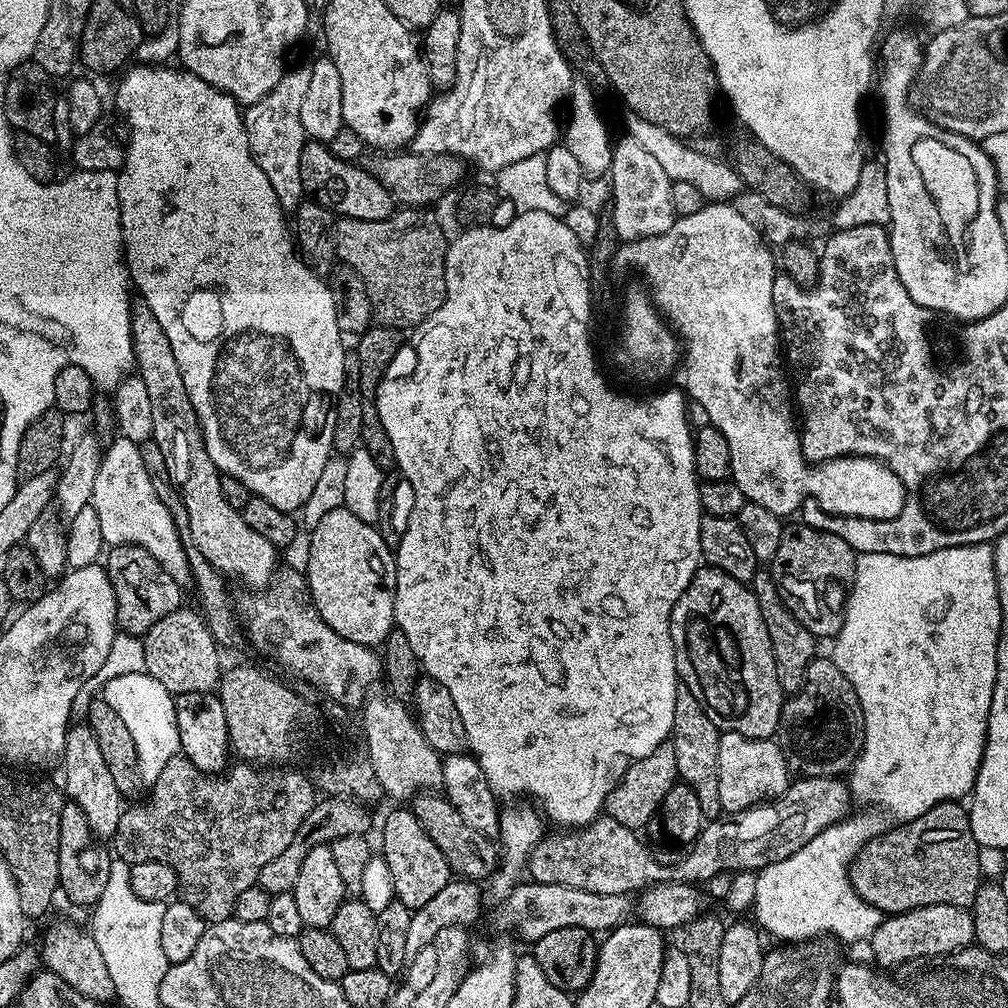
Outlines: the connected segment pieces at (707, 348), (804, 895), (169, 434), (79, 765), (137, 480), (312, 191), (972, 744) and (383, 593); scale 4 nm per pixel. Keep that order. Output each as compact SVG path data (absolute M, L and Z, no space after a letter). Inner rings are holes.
M708 202L694 214L677 216L670 230L661 236L651 236L641 240L630 240L621 243L616 249L614 257L618 265L625 264L628 268L637 268L642 275L648 279L650 297L652 303L662 313L663 319L674 329L675 335L682 341L682 368L684 366L684 384L682 388L685 393L708 415L707 423L716 428L726 438L726 446L730 446L730 462L732 463L731 480L742 490L745 501L762 506L770 510L775 516L787 518L791 512L800 508L800 503L807 496L816 499L815 507L819 511L826 512L830 516L853 516L854 518L866 518L867 520L893 520L904 514L906 493L900 481L888 471L879 461L871 460L868 456L840 457L837 460L826 460L823 462L808 463L800 453L800 434L797 421L794 419L794 404L790 399L790 384L782 371L782 356L778 351L778 317L772 305L772 278L774 275L774 256L770 253L769 245L765 243L734 208L730 202Z
M860 816L857 820L852 819L839 820L834 826L822 830L822 834L810 838L810 842L806 842L802 850L790 854L790 858L782 858L782 862L774 862L756 872L757 893L753 900L757 920L755 923L765 933L768 931L780 940L792 940L788 942L812 942L808 940L815 936L837 936L838 939L852 944L855 940L867 941L872 937L881 922L882 913L856 893L854 886L848 881L848 867L865 844L869 844L889 827L890 821L884 816Z
M140 302L132 309L132 345L134 346L134 358L136 359L135 371L142 378L150 397L150 411L154 418L154 430L152 439L158 442L158 450L162 450L162 458L166 458L166 474L170 478L172 485L178 490L182 498L183 519L188 519L188 532L192 535L192 544L195 551L210 566L225 577L233 576L236 580L241 580L244 584L249 584L249 589L260 590L271 584L272 577L278 571L276 556L278 550L262 534L257 534L251 526L246 526L246 518L242 518L239 508L230 506L226 502L226 497L222 494L222 473L210 462L210 454L206 454L206 442L198 422L198 414L186 394L186 382L182 382L182 370L178 370L178 362L174 359L174 350L170 347L170 342L166 338L162 326L158 326L158 318L146 306Z
M86 722L73 723L66 734L64 743L63 791L71 803L77 804L86 814L86 822L90 822L92 835L101 841L108 842L115 837L118 830L118 818L126 807L125 797L121 796L118 786L114 786L114 777L106 766L106 758L102 758L102 749L98 747L98 738L94 738L94 730Z
M122 435L115 437L112 445L103 449L98 474L94 478L94 494L91 508L98 514L98 526L102 530L105 545L133 544L142 546L174 578L181 586L192 583L192 567L188 561L189 551L184 550L180 534L176 530L177 517L166 506L162 506L162 498L158 498L158 490L154 490L154 482L150 474L146 474L146 466L142 462L139 444L130 442L130 438Z
M308 142L302 150L302 186L313 201L326 207L340 218L362 218L378 222L390 218L398 204L392 192L378 182L367 167L359 168L348 160L339 160L327 143Z
M971 544L970 546L956 546L946 550L934 550L930 554L917 556L895 556L885 552L865 552L857 555L856 568L852 571L852 579L848 590L848 599L844 601L844 624L840 628L840 635L831 641L832 652L830 659L846 674L850 686L854 686L854 694L858 694L860 709L864 711L864 744L860 747L860 757L852 763L846 776L846 783L851 799L860 804L869 804L872 808L881 808L892 822L907 822L926 814L935 804L943 800L964 798L971 793L976 784L976 772L980 769L980 759L984 753L984 736L988 733L988 711L996 685L996 647L1000 641L1000 601L995 589L995 573L992 571L991 549L988 544ZM956 616L964 616L964 640L956 636L956 644L960 648L932 648L936 656L932 660L924 660L928 652L924 652L924 636L900 636L900 640L892 640L892 632L932 632L932 640L936 640L936 632L956 632L952 624L948 628L936 628L936 620L956 620Z
M348 508L326 514L310 531L308 594L320 617L343 640L379 646L396 623L396 558L376 524L367 524Z

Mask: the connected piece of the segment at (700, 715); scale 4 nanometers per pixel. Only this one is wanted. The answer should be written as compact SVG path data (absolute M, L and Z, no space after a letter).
M683 682L676 685L674 698L674 726L670 743L674 746L674 758L678 758L678 777L683 783L689 784L698 794L698 803L702 806L705 821L717 819L722 809L718 798L718 778L716 777L716 755L721 731L706 718L706 710L702 710L702 702L690 694Z

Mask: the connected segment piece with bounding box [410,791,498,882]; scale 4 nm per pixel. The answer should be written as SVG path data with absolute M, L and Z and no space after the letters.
M435 791L418 792L412 797L410 807L414 818L422 822L422 830L430 834L430 842L434 842L438 850L442 850L449 868L457 877L469 882L481 882L480 880L486 879L495 868L497 871L498 848L493 837L483 836L478 830L474 830L474 826L462 822L462 814L454 810L447 796L437 794Z

